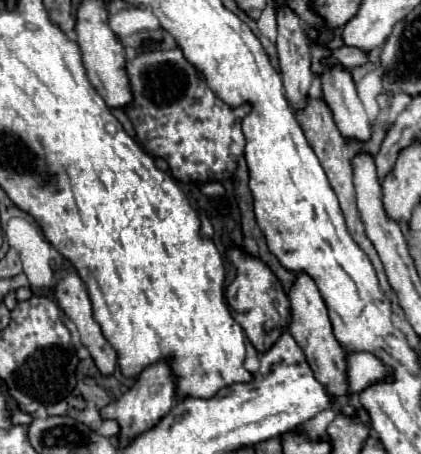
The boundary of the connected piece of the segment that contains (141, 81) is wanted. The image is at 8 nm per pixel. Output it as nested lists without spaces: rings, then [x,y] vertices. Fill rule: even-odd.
[[[179,47],[175,49],[141,49],[133,59],[127,59],[127,77],[131,83],[133,101],[125,105],[125,113],[135,129],[135,141],[153,157],[161,157],[169,163],[171,175],[177,181],[227,181],[233,177],[237,159],[243,153],[245,137],[241,131],[241,121],[249,115],[251,105],[243,103],[239,107],[229,107],[221,101],[199,71],[185,59]]]

